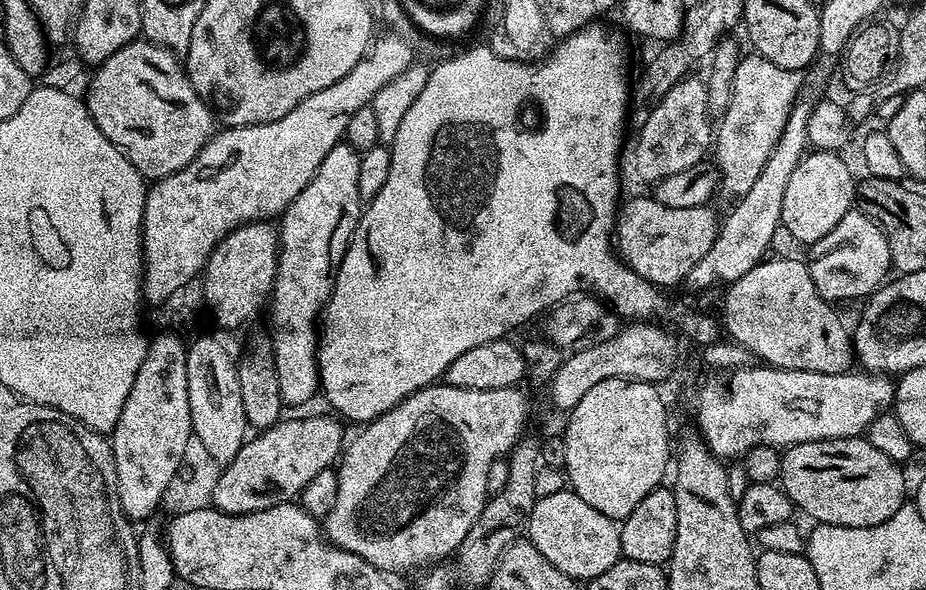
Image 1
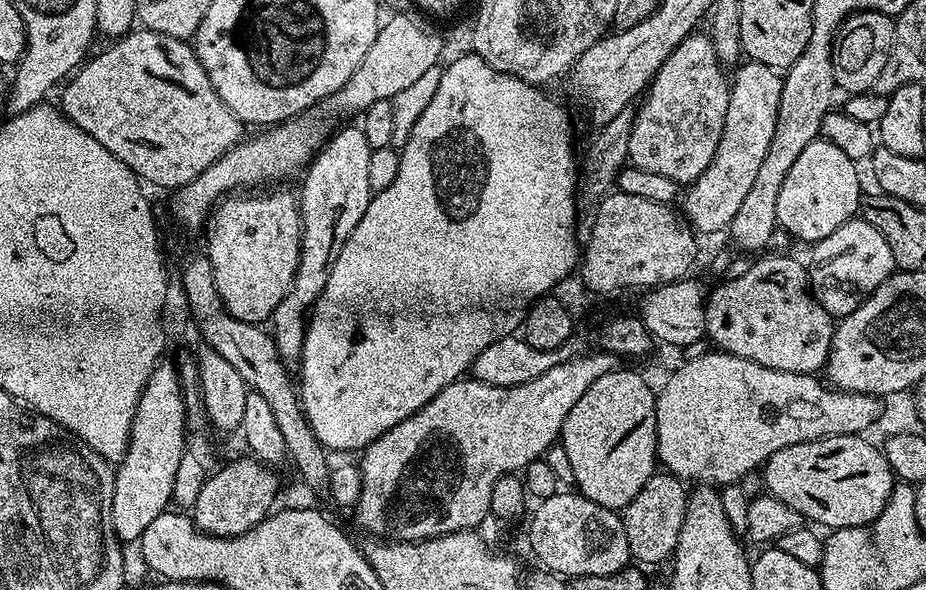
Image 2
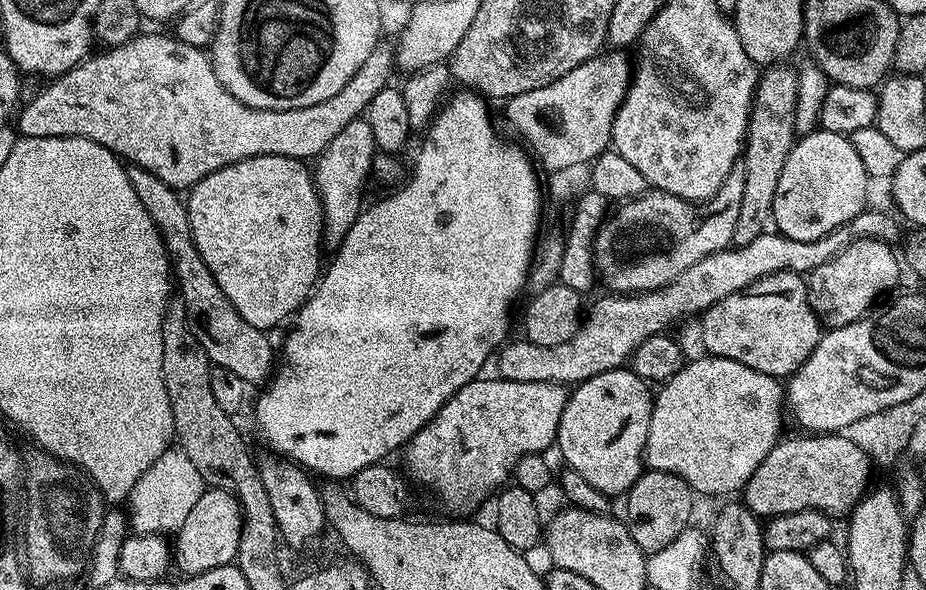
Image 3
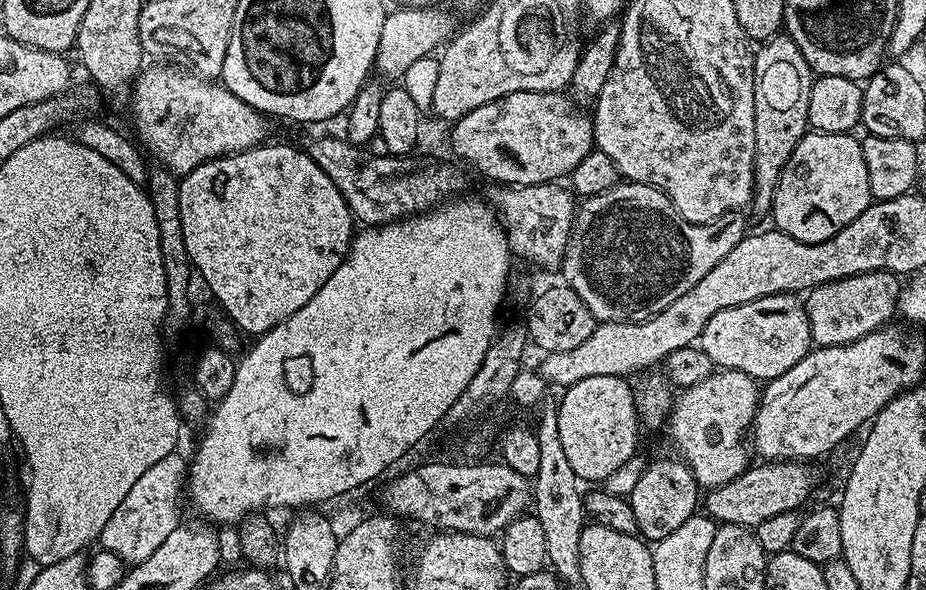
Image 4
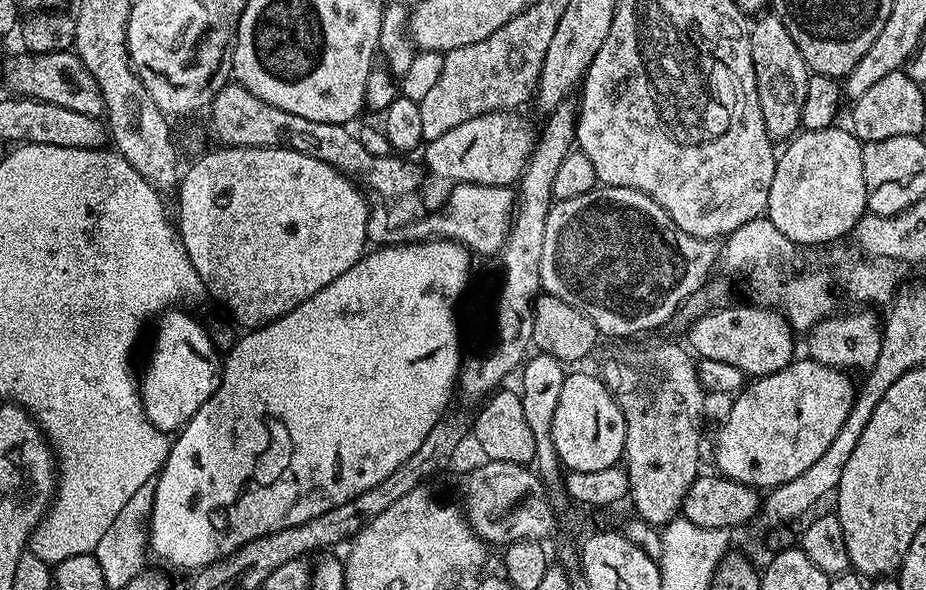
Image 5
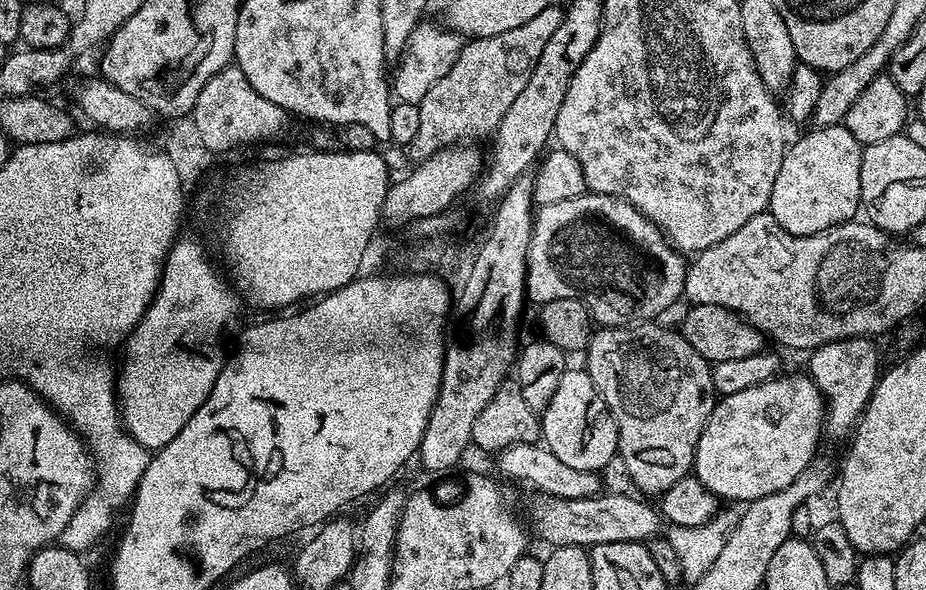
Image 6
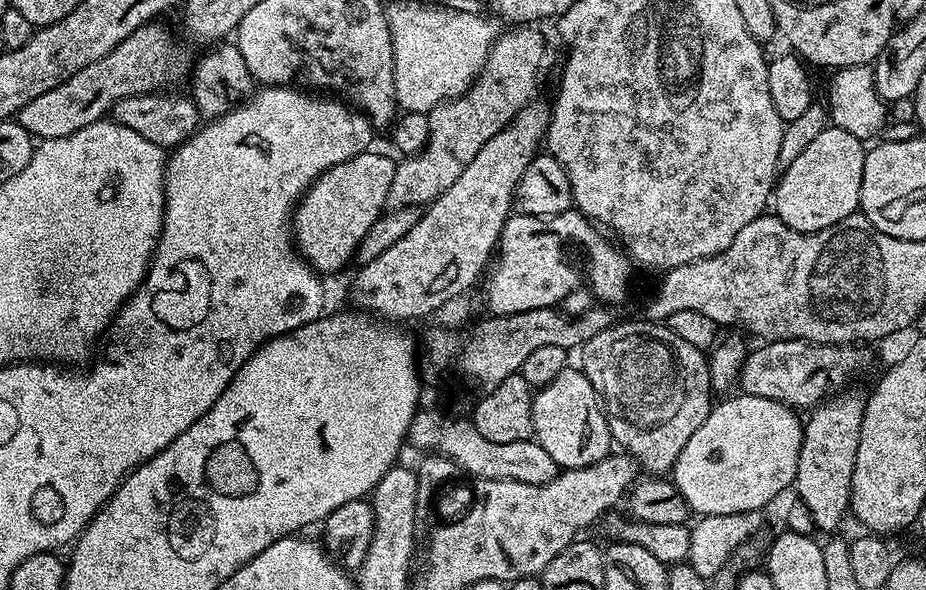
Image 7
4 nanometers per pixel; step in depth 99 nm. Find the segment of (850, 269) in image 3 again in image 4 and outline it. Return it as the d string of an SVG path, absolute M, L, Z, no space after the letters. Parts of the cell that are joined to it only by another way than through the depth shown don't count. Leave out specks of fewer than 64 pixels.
M863 272L847 276L841 280L826 282L822 286L811 289L804 300L804 309L810 322L810 334L812 335L813 345L821 348L830 346L842 346L870 334L874 330L885 327L888 320L897 311L896 300L900 296L902 280L894 272Z

